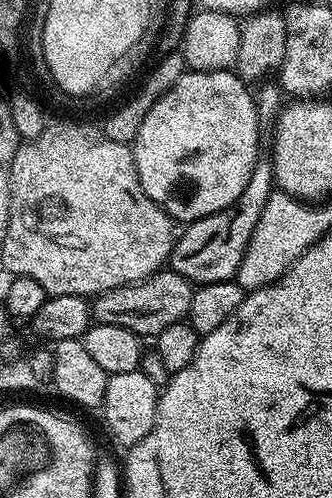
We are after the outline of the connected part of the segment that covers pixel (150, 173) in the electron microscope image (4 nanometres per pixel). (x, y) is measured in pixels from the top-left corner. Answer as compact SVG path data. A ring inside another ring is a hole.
M234 70L229 71L192 71L182 75L145 113L145 121L141 121L141 129L137 129L137 137L133 144L135 168L141 181L141 189L155 204L163 208L172 220L180 224L196 223L198 219L209 217L213 213L221 213L241 193L245 193L245 185L249 185L249 177L253 173L255 163L261 158L259 151L259 110L255 108L255 95L247 92L248 84Z

